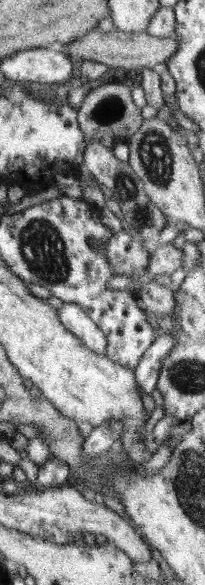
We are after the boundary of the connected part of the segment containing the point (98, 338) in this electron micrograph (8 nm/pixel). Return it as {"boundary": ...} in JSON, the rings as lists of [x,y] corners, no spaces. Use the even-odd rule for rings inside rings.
{"boundary":[[[64,302],[58,309],[58,315],[60,322],[64,323],[68,331],[79,336],[88,348],[100,355],[106,354],[106,345],[108,345],[106,336],[79,305]]]}

